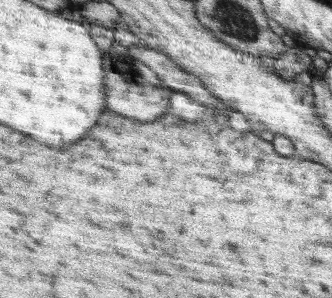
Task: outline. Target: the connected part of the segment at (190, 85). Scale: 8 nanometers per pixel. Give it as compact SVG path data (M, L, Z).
M142 44L128 45L128 51L128 55L130 55L128 60L138 59L138 61L142 61L152 72L156 73L163 87L173 92L184 93L198 103L212 107L212 109L220 111L222 115L230 117L233 109L211 95L198 77L177 67L174 59L166 57L158 50L144 47Z

